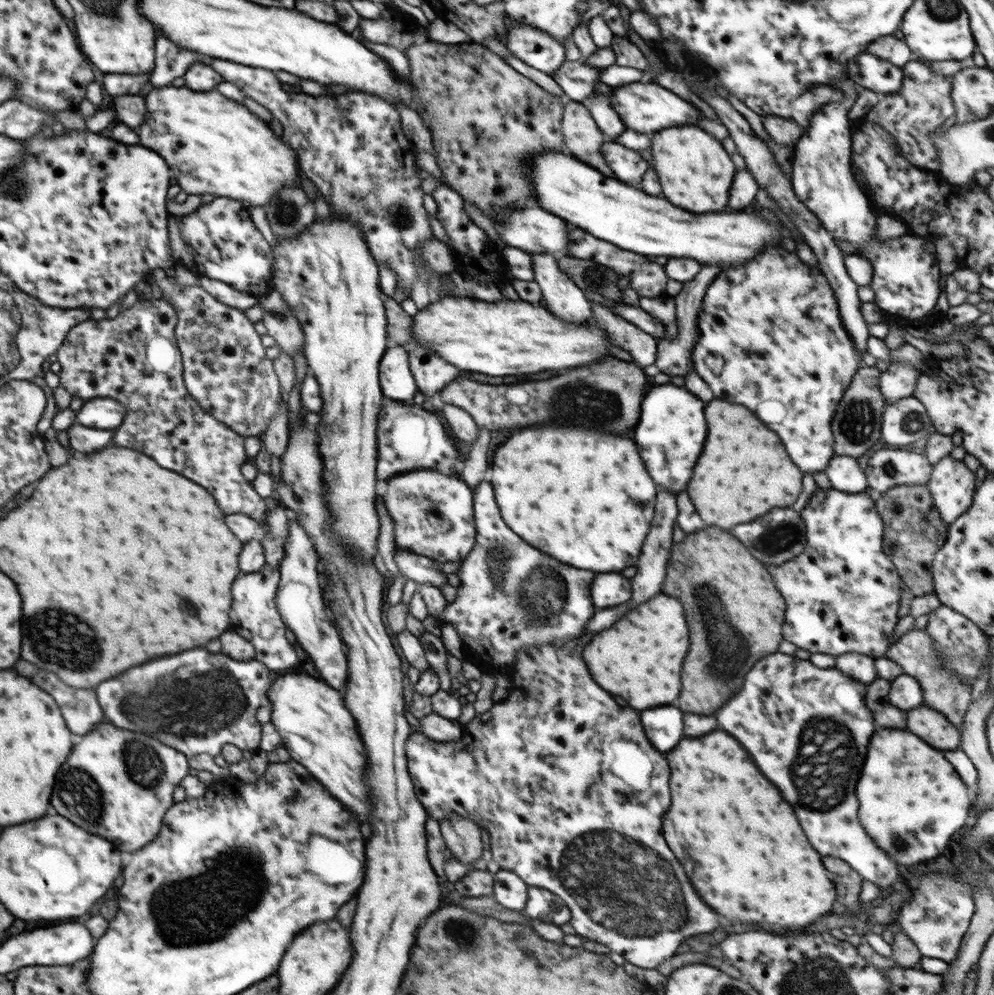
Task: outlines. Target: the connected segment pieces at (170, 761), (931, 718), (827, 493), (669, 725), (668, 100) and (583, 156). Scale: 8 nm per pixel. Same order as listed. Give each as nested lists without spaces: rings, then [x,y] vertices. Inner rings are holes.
[[[112,723],[98,724],[90,734],[82,736],[82,740],[76,744],[76,754],[72,754],[72,758],[68,758],[62,764],[62,770],[58,770],[56,774],[56,794],[52,794],[52,806],[58,810],[58,814],[64,814],[64,818],[72,818],[72,822],[76,822],[78,826],[84,826],[84,830],[92,830],[92,834],[104,834],[104,838],[112,838],[112,842],[116,842],[116,846],[120,850],[129,855],[144,846],[150,845],[158,836],[162,828],[162,822],[168,808],[174,804],[174,788],[176,784],[181,784],[181,781],[188,775],[187,756],[182,751],[175,750],[175,747],[166,746],[166,743],[160,743],[159,740],[154,740],[150,736],[144,734],[136,734],[130,730],[120,730],[117,726],[112,726]]]
[[[922,704],[906,713],[906,728],[924,738],[924,742],[930,746],[940,750],[957,750],[961,747],[961,731],[940,711]]]
[[[816,486],[800,515],[806,529],[806,550],[782,566],[768,566],[786,602],[783,639],[811,654],[822,652],[837,657],[856,652],[875,659],[884,657],[899,623],[902,580],[883,551],[883,522],[875,507],[875,497],[865,491],[848,494]]]
[[[674,706],[644,710],[642,712],[642,728],[652,746],[660,752],[672,750],[684,738],[682,712]]]
[[[641,80],[628,83],[626,86],[615,87],[610,96],[610,104],[616,110],[620,120],[626,124],[625,128],[636,130],[640,134],[648,132],[658,132],[664,128],[680,126],[680,124],[699,125],[700,120],[710,117],[710,114],[700,109],[692,102],[686,102],[684,98],[678,98],[676,94],[664,90],[658,83],[643,83]],[[698,118],[698,124],[694,124]],[[666,122],[666,124],[664,124]]]
[[[569,100],[565,103],[561,125],[565,147],[572,156],[596,168],[604,176],[616,178],[600,153],[606,137],[581,102]]]

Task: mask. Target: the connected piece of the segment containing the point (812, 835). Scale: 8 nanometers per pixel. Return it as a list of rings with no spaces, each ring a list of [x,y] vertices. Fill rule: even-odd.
[[[776,651],[752,666],[744,676],[742,688],[718,710],[716,716],[722,730],[732,734],[750,752],[760,772],[794,808],[810,844],[824,856],[832,854],[845,860],[862,881],[872,882],[882,890],[897,882],[898,864],[862,828],[858,820],[858,798],[854,794],[866,760],[868,738],[874,734],[874,717],[864,700],[866,688],[864,683],[844,675],[835,666],[822,669],[809,660]]]

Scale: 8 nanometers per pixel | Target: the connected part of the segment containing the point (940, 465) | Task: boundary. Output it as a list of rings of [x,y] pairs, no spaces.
[[[951,454],[933,465],[927,486],[934,506],[946,525],[952,524],[970,508],[977,485],[975,472],[969,470],[963,460],[956,460]]]

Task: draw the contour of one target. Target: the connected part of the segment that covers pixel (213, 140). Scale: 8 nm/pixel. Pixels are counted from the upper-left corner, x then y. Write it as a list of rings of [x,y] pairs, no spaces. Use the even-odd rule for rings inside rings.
[[[158,88],[146,96],[146,120],[138,126],[139,144],[152,146],[160,150],[176,174],[176,182],[188,195],[214,194],[217,197],[231,198],[245,203],[249,208],[262,206],[276,196],[280,188],[300,183],[301,166],[296,151],[282,139],[278,138],[268,122],[262,122],[242,104],[218,94],[218,92],[192,92],[188,88]]]

